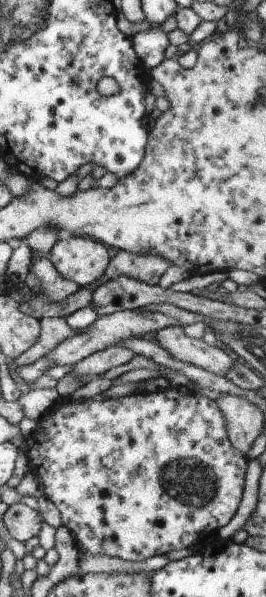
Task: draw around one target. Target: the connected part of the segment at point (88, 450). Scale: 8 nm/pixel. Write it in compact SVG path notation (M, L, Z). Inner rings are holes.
M171 386L165 391L137 392L119 397L119 399L104 398L100 393L91 398L73 400L57 409L53 408L37 422L27 446L28 467L43 485L43 496L54 503L56 509L59 510L62 525L73 533L79 558L89 555L90 557L91 555L109 555L109 557L120 557L124 561L143 561L147 557L185 549L205 534L223 529L239 509L249 462L243 453L237 451L237 448L231 443L227 433L227 423L225 423L225 417L217 401L205 395L199 395L199 393L183 393L181 389Z

